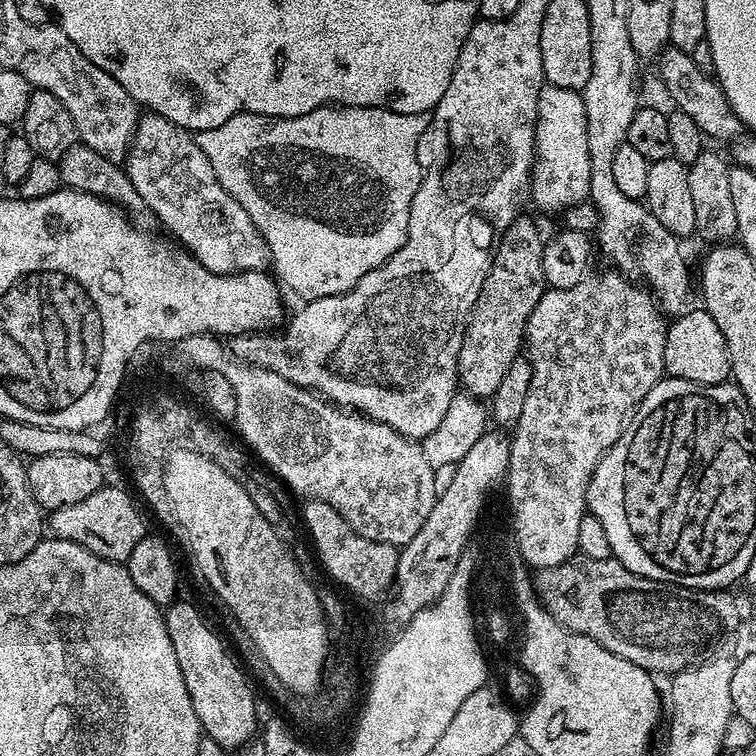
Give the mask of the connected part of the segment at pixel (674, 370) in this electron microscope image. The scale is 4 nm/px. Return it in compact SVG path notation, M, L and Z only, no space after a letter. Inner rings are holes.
M696 306L693 312L685 310L667 325L664 333L664 371L668 376L699 384L722 384L731 377L732 367L726 350L726 338L722 330L718 330L718 322L714 322L714 318L710 318L703 307Z

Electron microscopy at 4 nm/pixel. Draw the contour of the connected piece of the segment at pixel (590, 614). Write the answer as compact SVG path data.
M577 554L572 559L562 562L558 566L550 566L549 568L539 569L534 576L535 589L542 597L542 603L547 608L548 613L556 619L563 628L568 628L572 632L577 632L583 636L594 638L594 642L598 642L602 646L606 646L606 650L610 650L614 654L618 654L618 658L626 658L626 662L634 662L634 666L642 666L647 672L659 674L659 672L668 672L667 674L675 674L691 668L693 664L705 659L723 641L729 630L735 629L741 623L742 617L736 609L736 604L727 595L724 590L701 590L699 588L677 588L673 587L669 590L667 587L661 586L654 580L647 580L644 576L634 574L630 570L626 570L626 566L622 566L622 562L615 558L590 558L583 554Z

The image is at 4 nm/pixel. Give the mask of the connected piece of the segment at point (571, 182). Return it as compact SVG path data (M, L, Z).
M546 86L542 90L542 94L538 98L538 118L536 119L536 160L532 164L532 187L530 189L531 203L536 203L544 212L555 212L561 214L568 207L582 203L588 200L588 191L590 190L590 149L586 146L586 106L584 98L580 92L574 90L566 90L565 88L554 88Z

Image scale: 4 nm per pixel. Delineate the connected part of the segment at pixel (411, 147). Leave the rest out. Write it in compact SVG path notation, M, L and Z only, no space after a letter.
M325 106L318 110L310 110L310 114L296 116L293 120L281 116L263 116L253 112L239 112L234 118L222 122L222 126L195 133L195 139L203 153L210 158L210 163L214 166L214 173L218 176L218 182L242 204L243 209L253 219L254 226L264 235L265 242L267 242L271 252L271 263L274 268L276 266L277 273L275 272L275 275L285 285L288 283L298 295L304 296L305 301L310 301L349 292L359 280L366 278L366 274L370 274L370 270L385 264L408 241L410 208L422 175L422 160L420 164L420 152L416 147L419 146L420 139L423 136L425 139L429 128L430 116L426 112L422 114L398 114L391 112L389 108Z

